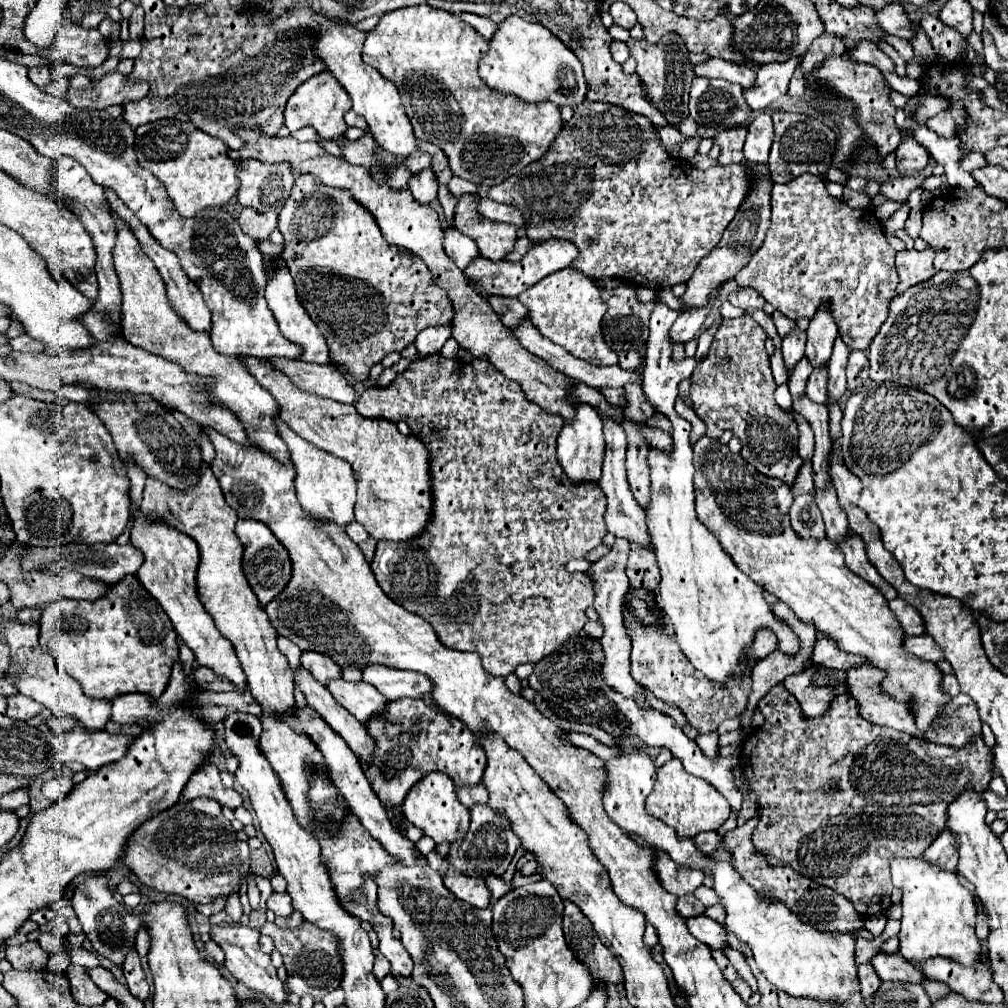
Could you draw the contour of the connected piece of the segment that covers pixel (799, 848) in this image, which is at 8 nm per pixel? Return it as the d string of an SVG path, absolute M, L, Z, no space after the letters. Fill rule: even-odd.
M778 683L776 687L770 689L770 693L766 697L760 699L758 709L764 715L764 725L762 729L754 729L752 733L748 733L748 737L742 743L742 769L748 777L750 787L756 791L758 801L760 801L760 823L754 829L752 835L752 843L754 847L766 857L766 861L770 865L790 865L792 869L796 869L798 873L806 875L808 879L834 889L836 893L848 897L854 903L854 909L862 915L862 917L872 917L872 915L884 915L890 907L890 869L888 863L894 857L918 857L920 853L926 851L926 847L938 837L938 833L946 827L946 807L948 803L964 789L968 787L968 783L976 789L976 791L986 791L990 779L994 777L994 765L992 765L992 747L988 747L980 737L974 737L968 745L964 745L962 749L958 747L950 747L950 745L936 745L930 743L926 739L918 739L912 737L908 733L890 729L890 727L882 727L882 725L872 725L870 721L862 719L858 715L858 705L852 697L848 695L836 695L832 699L832 705L828 709L826 715L820 717L804 717L800 703L796 701L796 697L792 697L792 693L788 693L788 689L784 689L782 683Z

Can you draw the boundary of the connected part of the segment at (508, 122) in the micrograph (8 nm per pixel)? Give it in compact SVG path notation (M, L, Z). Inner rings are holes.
M416 5L386 13L380 23L368 31L362 57L364 63L396 83L416 139L438 145L446 153L454 175L476 185L492 187L502 183L506 177L520 173L528 163L540 159L562 129L562 119L558 105L546 101L520 101L520 97L512 97L488 87L478 77L478 61L484 47L488 47L488 41L460 17L430 5Z

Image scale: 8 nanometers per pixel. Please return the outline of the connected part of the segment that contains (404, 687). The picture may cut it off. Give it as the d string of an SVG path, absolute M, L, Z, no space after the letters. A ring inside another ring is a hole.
M368 665L362 671L362 679L374 685L388 701L396 701L402 697L422 699L424 695L432 693L432 681L416 671L402 671L382 665Z

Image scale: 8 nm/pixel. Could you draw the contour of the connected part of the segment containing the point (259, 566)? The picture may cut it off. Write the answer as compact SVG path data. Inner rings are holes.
M240 519L236 523L236 535L240 539L240 543L244 545L244 557L242 557L242 569L244 575L252 587L252 591L256 593L258 601L262 605L266 605L268 601L272 601L288 583L290 579L290 557L288 551L284 549L284 545L274 537L274 533L262 525L260 521L254 519Z

